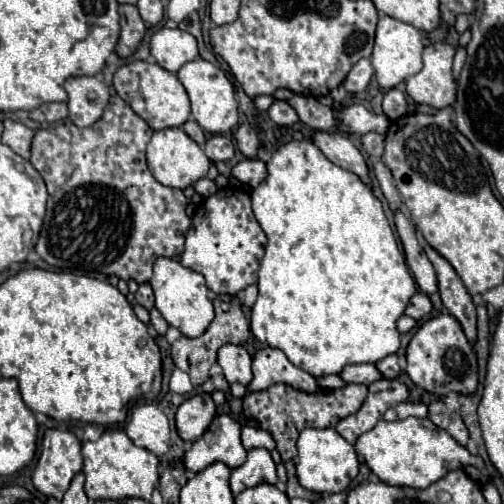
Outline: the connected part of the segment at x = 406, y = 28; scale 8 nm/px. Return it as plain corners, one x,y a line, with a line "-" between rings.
382,15
378,21
376,29
376,43
374,43
374,53
372,53
372,67
376,71
376,79
382,89
392,89
398,83
402,83
406,77
418,73
422,69
422,33
420,29
402,23
394,17

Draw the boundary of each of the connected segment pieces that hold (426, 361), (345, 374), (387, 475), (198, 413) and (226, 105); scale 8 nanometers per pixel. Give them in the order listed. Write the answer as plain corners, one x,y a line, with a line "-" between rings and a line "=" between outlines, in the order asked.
438,315
428,319
416,335
410,339
406,349
406,373
414,385
426,389
434,395
448,395
448,393
474,393
478,383
478,365
472,343
468,343
460,323
452,315
=
346,365
346,369
342,369
340,377
346,383
370,385
370,383
378,381
382,375
380,375
380,371
374,365
=
408,417
402,421
380,421
372,431
360,435
354,449
364,457
372,473
388,485
408,485
416,489
426,489
438,479
442,479
450,469
474,465
481,469
485,463
481,457
470,455
466,447
458,445
444,429
436,427
430,419
=
208,393
188,397
176,411
176,429
184,441
196,441
216,415
216,405
=
198,57
178,71
178,79
190,97
192,117
202,129
208,133
228,133
238,125
238,103
234,97
234,87
218,67

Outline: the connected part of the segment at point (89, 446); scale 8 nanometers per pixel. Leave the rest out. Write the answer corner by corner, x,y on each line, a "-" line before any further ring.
122,429
106,431
98,441
88,441
82,445
84,467
82,473
86,475
84,491
90,501
98,499
124,499
124,497
138,497
150,499
152,491
158,483
158,459
154,453
136,447

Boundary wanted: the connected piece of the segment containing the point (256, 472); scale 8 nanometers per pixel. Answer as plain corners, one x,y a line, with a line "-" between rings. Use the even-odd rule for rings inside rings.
252,449
248,451
246,463
232,469
230,489
234,495
238,495
260,483
276,483
276,465
266,449

